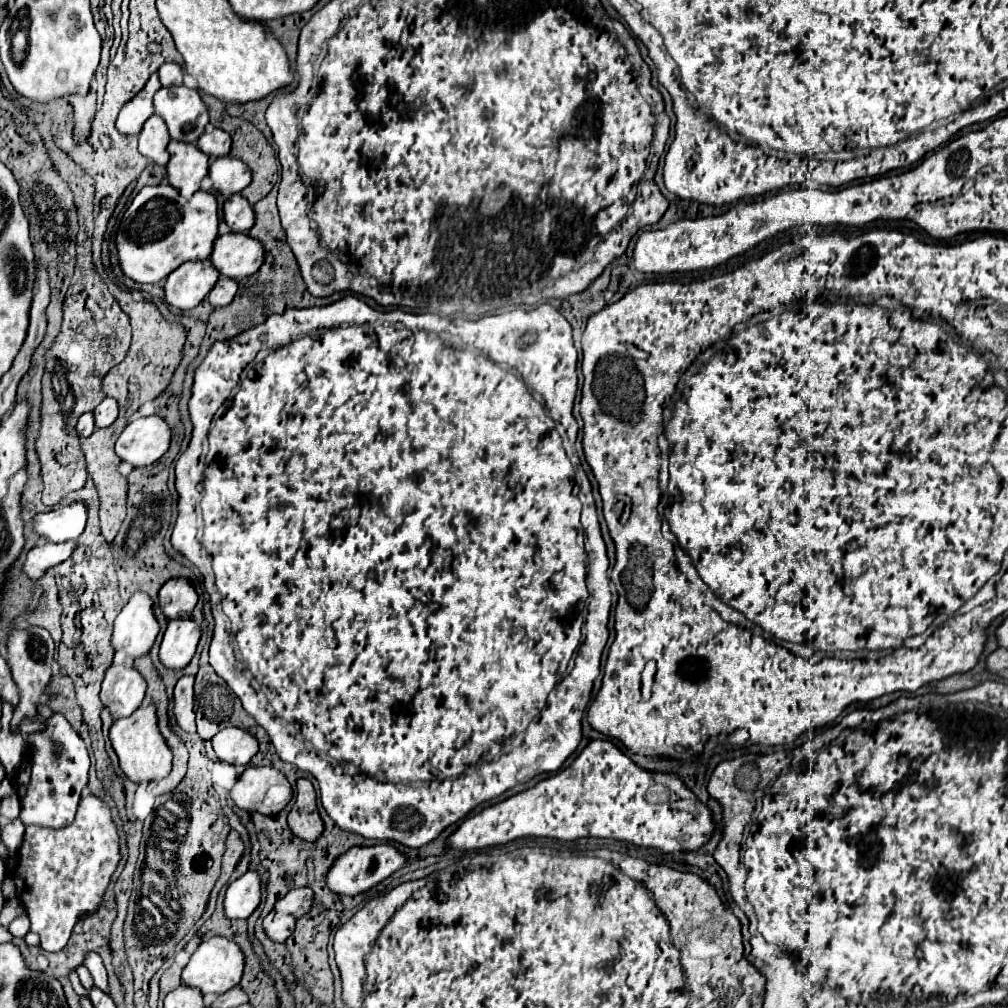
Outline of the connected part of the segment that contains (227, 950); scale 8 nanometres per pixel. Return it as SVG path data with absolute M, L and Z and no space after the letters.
M210 937L200 943L200 947L194 951L190 963L182 971L182 983L188 983L190 987L200 989L204 995L220 995L240 983L240 977L244 973L244 953L242 949L226 937Z

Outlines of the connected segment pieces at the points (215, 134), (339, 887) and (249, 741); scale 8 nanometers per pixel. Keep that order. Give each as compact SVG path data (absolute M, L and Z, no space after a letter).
M210 127L200 139L198 139L198 147L200 151L204 151L206 155L210 155L212 159L216 157L222 157L222 155L228 155L230 153L230 147L232 147L232 139L226 131L222 129L216 129L216 127Z
M374 845L374 847L356 847L350 849L348 853L344 853L342 857L336 859L336 863L332 865L330 873L326 875L326 883L334 893L342 893L342 895L358 895L362 891L368 891L370 887L378 885L380 881L384 881L386 877L390 877L394 871L398 871L400 867L406 865L406 857L402 853L398 853L394 847L390 845Z
M226 727L224 731L220 731L212 739L212 745L218 759L230 765L248 765L250 759L258 753L256 737L238 727Z

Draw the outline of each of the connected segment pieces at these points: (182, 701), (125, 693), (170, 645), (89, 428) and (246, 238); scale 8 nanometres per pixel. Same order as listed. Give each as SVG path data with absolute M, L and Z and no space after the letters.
M184 675L174 689L174 713L178 725L188 731L196 733L196 713L194 713L194 675Z
M110 665L104 671L104 683L100 699L114 713L114 719L134 713L144 699L146 681L128 665Z
M172 619L160 645L160 659L170 669L184 669L196 653L200 641L200 627L194 619Z
M84 413L76 425L76 431L80 437L88 437L96 431L96 425L94 425L94 415L92 413Z
M226 233L216 239L210 259L220 275L230 279L244 279L262 267L264 247L250 235Z

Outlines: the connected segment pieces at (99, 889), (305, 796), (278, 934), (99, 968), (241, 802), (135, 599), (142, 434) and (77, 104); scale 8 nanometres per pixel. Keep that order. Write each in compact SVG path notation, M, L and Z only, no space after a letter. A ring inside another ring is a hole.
M84 793L76 811L76 819L72 825L62 829L50 829L50 827L38 827L38 825L26 825L22 847L18 849L18 861L12 871L12 879L16 883L16 895L18 901L24 905L30 921L32 931L40 935L42 949L56 953L64 949L64 945L70 939L70 933L78 919L86 915L94 915L98 907L102 905L104 893L110 885L110 879L120 863L120 839L118 829L112 819L112 811L108 803L98 799L92 793Z
M298 779L296 789L296 803L288 815L288 825L300 839L316 841L324 831L324 821L318 813L314 787L308 779Z
M270 911L266 915L266 919L264 919L264 931L266 931L266 935L272 941L278 941L278 943L284 943L292 935L294 925L296 925L296 919L292 915L278 917L276 911Z
M88 953L84 965L86 965L88 971L92 973L96 987L98 987L100 991L104 991L106 995L110 995L110 993L108 993L108 977L106 977L106 969L104 969L104 965L102 965L102 959L96 957L94 953Z
M248 767L238 783L232 787L232 801L246 811L252 811L258 803L262 803L268 787L272 785L290 785L288 779L274 767Z
M136 593L116 617L112 645L114 649L124 647L128 661L146 655L154 645L160 625L154 617L152 605L154 603L146 593Z
M152 415L134 419L120 433L116 441L116 455L134 467L146 467L168 451L170 439L172 431L162 417Z
M92 85L86 95L72 93L68 99L70 99L70 103L72 103L74 111L76 111L74 135L76 135L76 141L80 141L80 139L84 139L88 135L90 123L92 123L94 113L96 113L96 87Z

